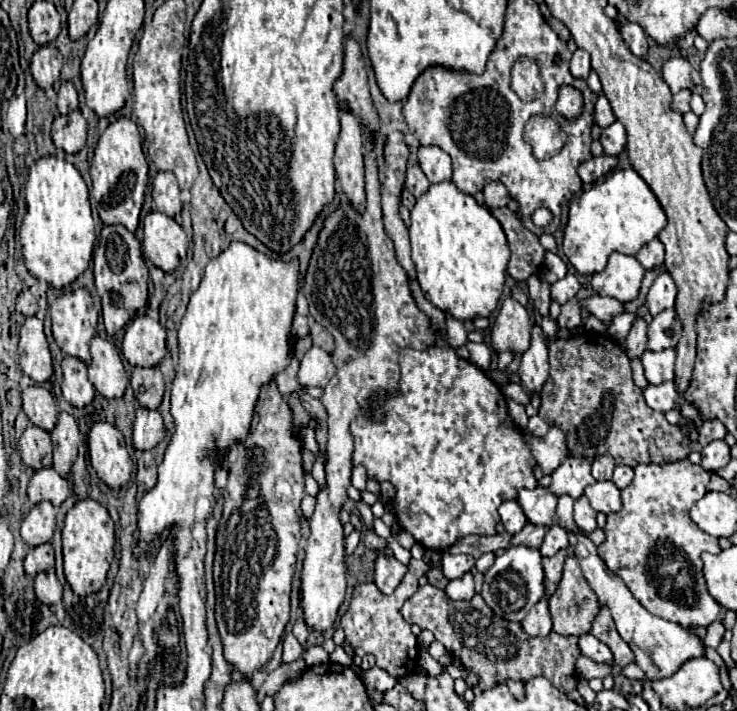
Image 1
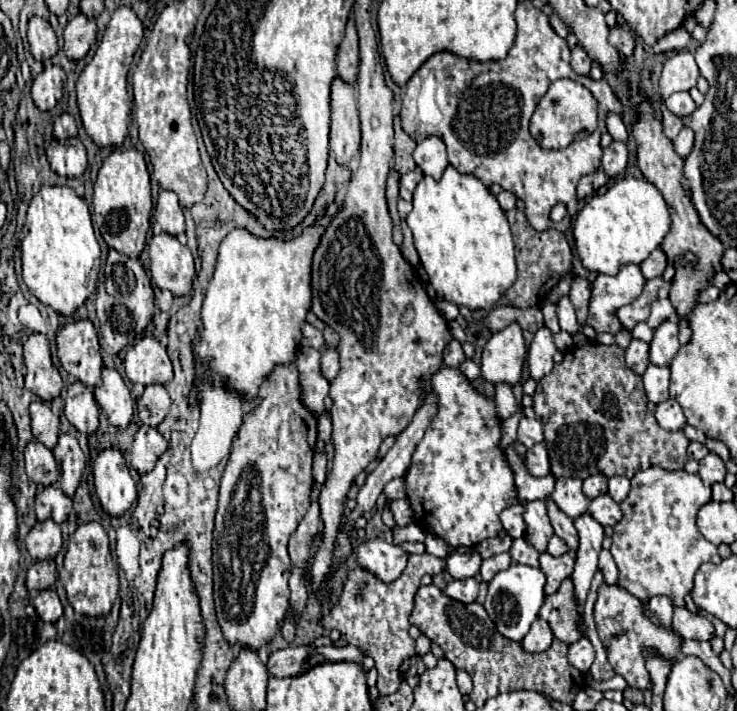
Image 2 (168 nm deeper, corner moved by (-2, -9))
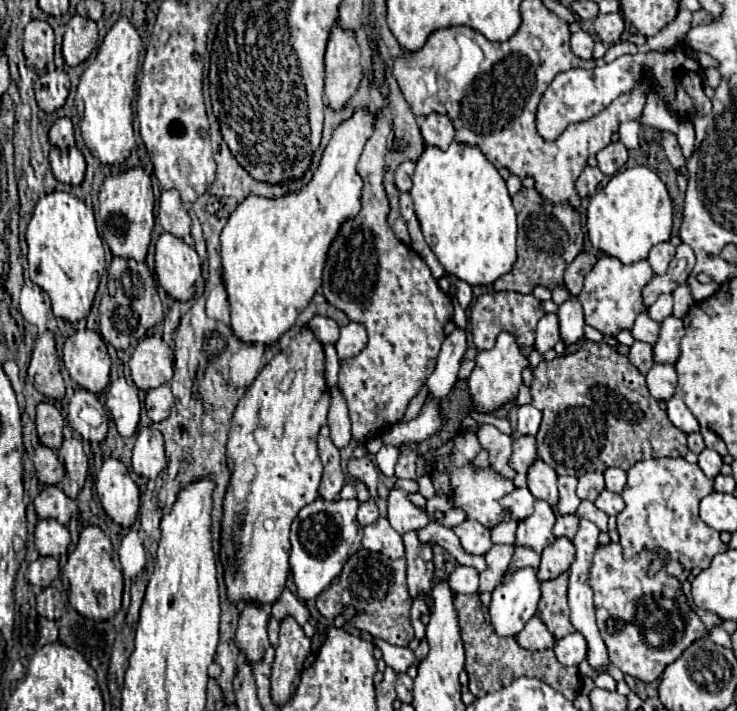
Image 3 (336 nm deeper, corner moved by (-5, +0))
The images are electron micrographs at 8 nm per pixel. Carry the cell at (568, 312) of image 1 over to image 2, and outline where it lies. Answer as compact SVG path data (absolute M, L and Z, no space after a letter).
M573 277L571 291L569 291L569 299L571 299L573 307L575 307L575 313L577 313L577 319L579 319L581 325L585 325L585 319L587 319L589 297L591 297L589 279L585 279L585 277Z

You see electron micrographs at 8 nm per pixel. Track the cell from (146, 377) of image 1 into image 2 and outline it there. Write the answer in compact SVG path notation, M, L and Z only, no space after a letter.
M147 385L145 393L137 401L137 413L149 427L157 427L169 413L169 393L163 385Z

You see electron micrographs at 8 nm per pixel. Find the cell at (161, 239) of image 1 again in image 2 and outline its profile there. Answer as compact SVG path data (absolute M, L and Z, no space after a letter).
M159 233L149 243L151 281L159 289L169 289L175 297L185 297L191 291L195 265L191 251L177 237Z

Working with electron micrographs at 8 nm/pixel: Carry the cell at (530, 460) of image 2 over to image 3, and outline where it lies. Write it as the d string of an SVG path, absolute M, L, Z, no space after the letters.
M520 436L514 440L512 452L512 468L516 472L528 472L528 468L538 460L538 448L534 436Z

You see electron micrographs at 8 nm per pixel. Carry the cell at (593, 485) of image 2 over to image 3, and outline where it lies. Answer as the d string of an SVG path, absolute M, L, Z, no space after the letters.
M586 472L578 478L578 496L582 500L594 500L604 490L604 476L600 472Z

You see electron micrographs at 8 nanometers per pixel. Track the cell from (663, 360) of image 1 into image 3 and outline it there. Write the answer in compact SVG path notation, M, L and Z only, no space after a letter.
M654 364L646 374L646 384L656 400L666 400L674 396L676 370L672 364Z

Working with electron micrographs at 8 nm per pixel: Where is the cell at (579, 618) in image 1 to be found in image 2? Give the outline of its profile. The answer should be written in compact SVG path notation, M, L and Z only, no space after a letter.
M565 579L561 587L557 589L557 593L545 597L539 617L551 625L551 631L557 641L571 645L581 639L581 633L577 629L577 613L575 613L575 597L573 597L571 579Z

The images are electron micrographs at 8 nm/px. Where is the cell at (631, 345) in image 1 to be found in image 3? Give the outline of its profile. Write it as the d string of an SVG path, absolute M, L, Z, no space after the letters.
M634 342L630 346L630 354L628 354L630 362L642 372L646 374L646 370L650 370L650 366L654 364L654 358L652 358L652 346L646 344L646 342Z

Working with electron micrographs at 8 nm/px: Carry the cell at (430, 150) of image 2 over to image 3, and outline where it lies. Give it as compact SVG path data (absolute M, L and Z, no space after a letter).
M440 114L426 116L420 126L420 132L426 146L436 146L440 150L446 150L450 142L454 140L454 126L450 118L440 116Z

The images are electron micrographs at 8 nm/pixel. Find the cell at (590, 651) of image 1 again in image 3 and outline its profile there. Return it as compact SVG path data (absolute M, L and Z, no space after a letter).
M574 632L574 634L560 638L554 644L554 652L556 652L556 658L558 658L560 664L574 666L574 664L580 664L586 658L588 644L586 644L586 638L582 638L582 634Z

